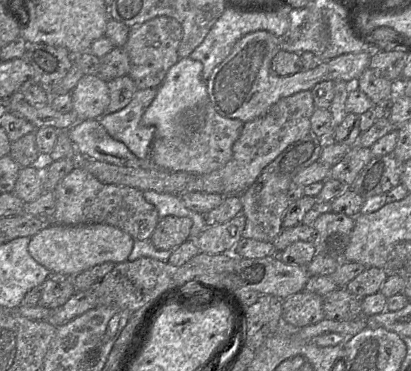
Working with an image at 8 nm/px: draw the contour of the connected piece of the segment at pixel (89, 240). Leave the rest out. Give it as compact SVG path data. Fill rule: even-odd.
M106 224L51 225L30 238L28 251L51 273L75 276L105 262L125 262L133 245L134 239L129 234Z

